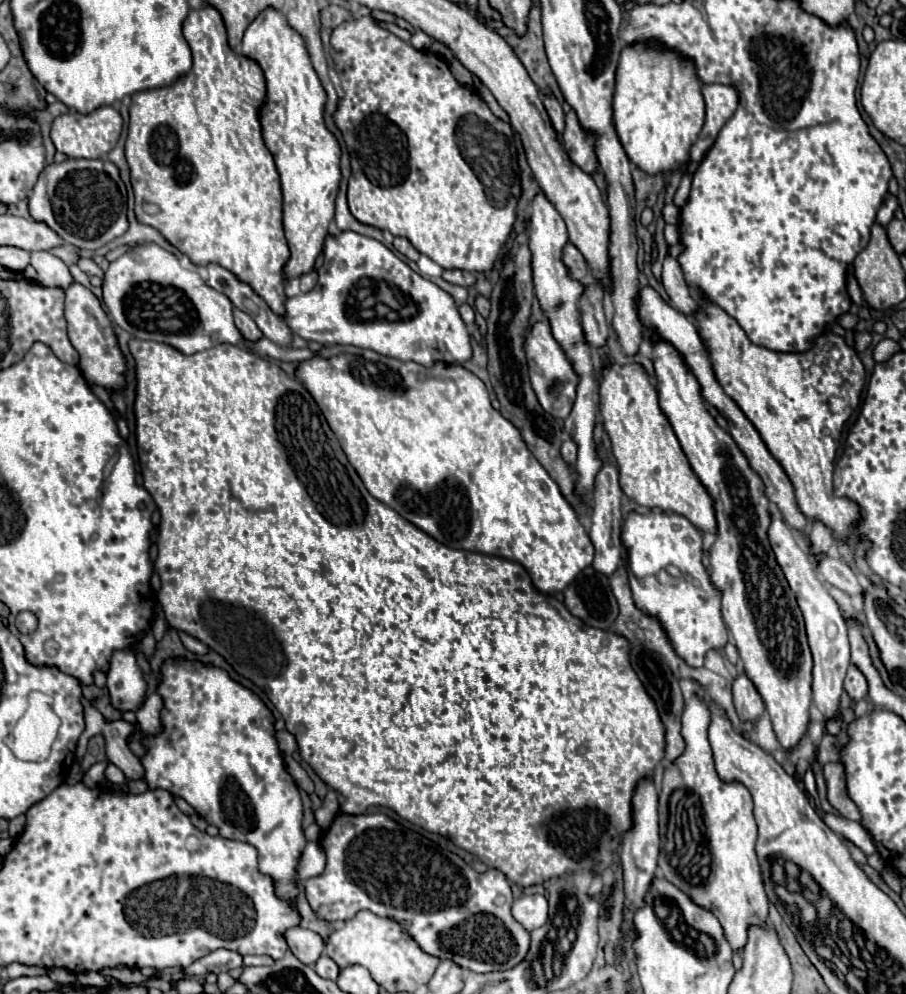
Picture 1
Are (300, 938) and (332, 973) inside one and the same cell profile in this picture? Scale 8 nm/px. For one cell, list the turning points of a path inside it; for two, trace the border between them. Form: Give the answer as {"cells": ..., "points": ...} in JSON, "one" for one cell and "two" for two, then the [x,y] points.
{"cells":"two","points":[[314,966],[317,964],[319,957],[321,957],[321,955],[324,955],[325,953]]}

